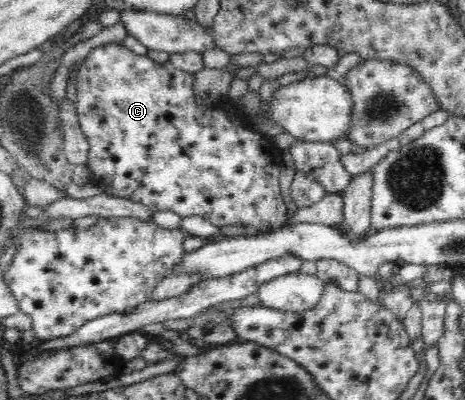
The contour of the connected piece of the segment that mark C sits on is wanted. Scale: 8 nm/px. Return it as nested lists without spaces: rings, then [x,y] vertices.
[[[121,43],[103,44],[103,46],[97,46],[89,52],[78,69],[75,84],[79,125],[89,143],[86,166],[91,170],[91,184],[99,186],[103,193],[143,203],[152,211],[173,210],[181,217],[201,216],[219,227],[248,225],[255,226],[259,230],[269,228],[275,230],[285,226],[289,213],[280,190],[280,166],[275,162],[275,156],[273,156],[272,141],[263,133],[252,129],[250,118],[243,112],[243,108],[239,104],[231,106],[224,104],[224,101],[222,101],[215,106],[211,106],[211,108],[196,104],[195,89],[193,89],[195,84],[194,74],[179,70],[170,61],[156,64],[146,55],[137,56],[131,50],[122,46]]]

